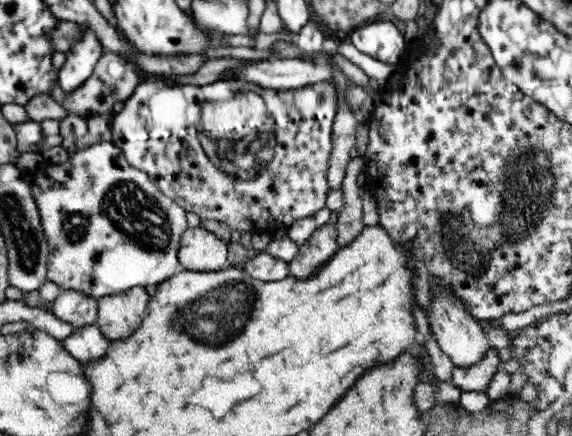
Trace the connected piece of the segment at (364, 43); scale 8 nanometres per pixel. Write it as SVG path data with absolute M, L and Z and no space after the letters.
M376 20L356 28L344 38L360 52L380 62L394 64L402 54L406 36L404 30L400 30L398 26L394 20Z

